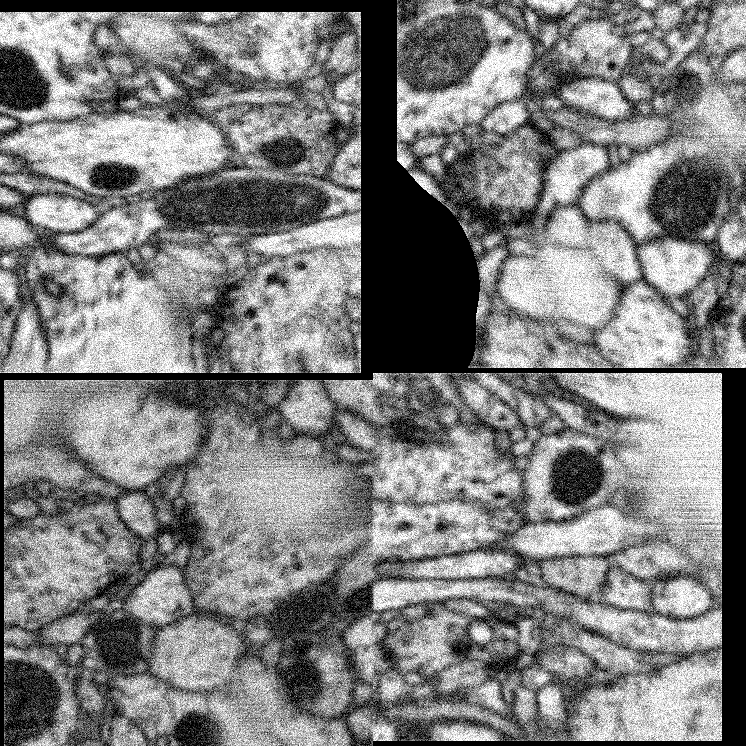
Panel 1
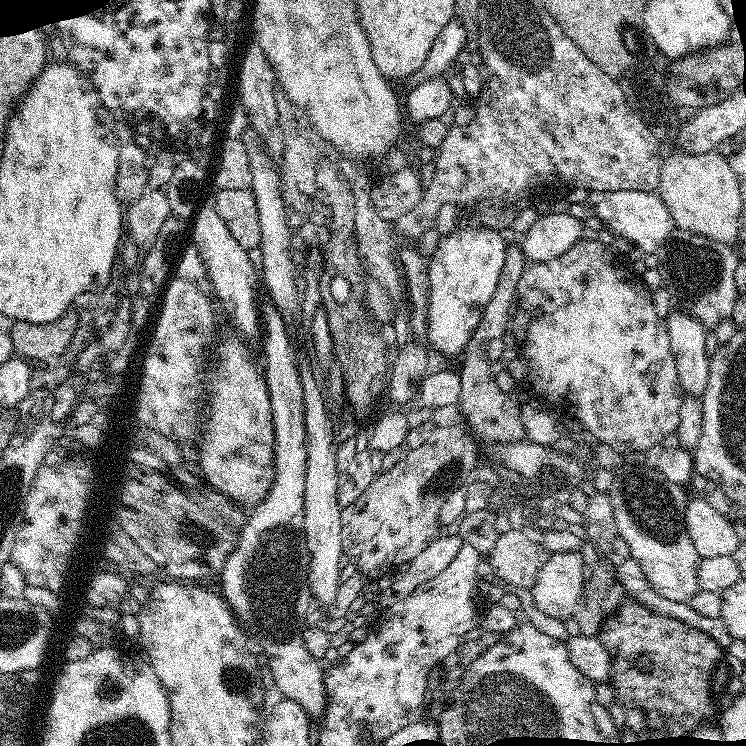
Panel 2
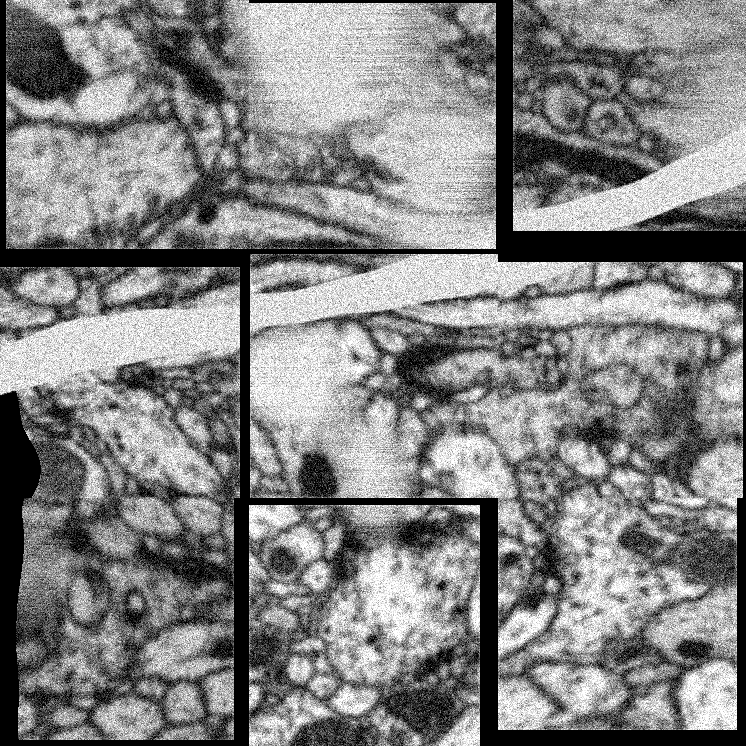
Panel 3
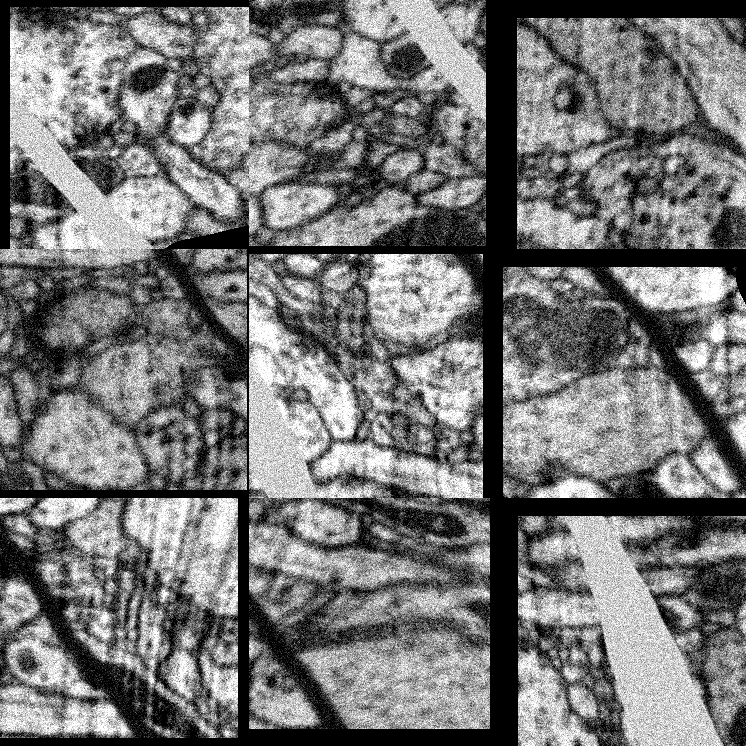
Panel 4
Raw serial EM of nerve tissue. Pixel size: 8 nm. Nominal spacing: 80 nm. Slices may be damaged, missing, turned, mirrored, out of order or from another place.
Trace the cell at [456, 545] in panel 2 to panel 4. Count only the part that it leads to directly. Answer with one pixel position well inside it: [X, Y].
[582, 700]

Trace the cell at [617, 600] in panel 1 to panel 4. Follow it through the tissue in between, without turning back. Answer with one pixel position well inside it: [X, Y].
[215, 253]

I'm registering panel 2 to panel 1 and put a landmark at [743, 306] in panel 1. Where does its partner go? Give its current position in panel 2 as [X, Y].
[734, 465]

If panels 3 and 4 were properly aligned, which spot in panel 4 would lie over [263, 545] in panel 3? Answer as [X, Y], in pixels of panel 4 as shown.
[388, 47]

